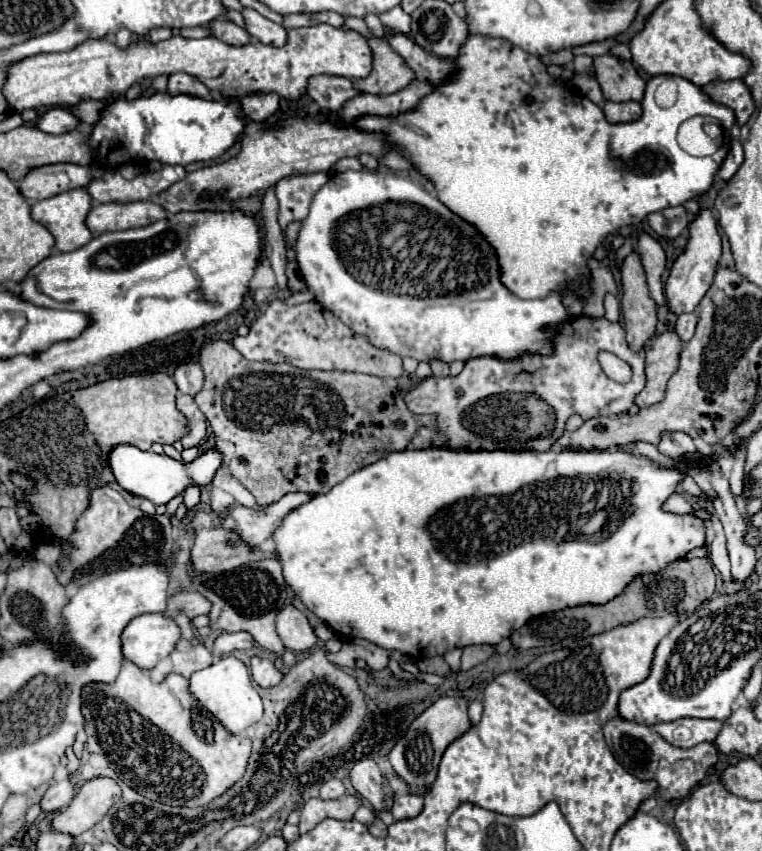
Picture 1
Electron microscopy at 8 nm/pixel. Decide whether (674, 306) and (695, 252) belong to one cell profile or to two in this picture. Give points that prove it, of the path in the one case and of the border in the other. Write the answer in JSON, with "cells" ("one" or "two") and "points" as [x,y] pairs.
{"cells":"one","points":[[677,291]]}

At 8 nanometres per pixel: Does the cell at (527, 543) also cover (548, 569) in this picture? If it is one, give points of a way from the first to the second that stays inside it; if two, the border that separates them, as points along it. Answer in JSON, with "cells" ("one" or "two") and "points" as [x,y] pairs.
{"cells":"one","points":[[544,550]]}

